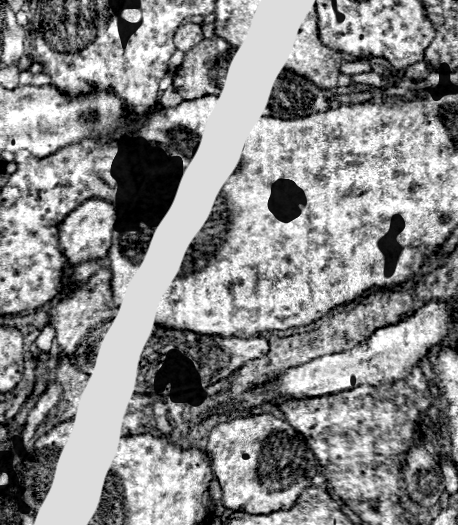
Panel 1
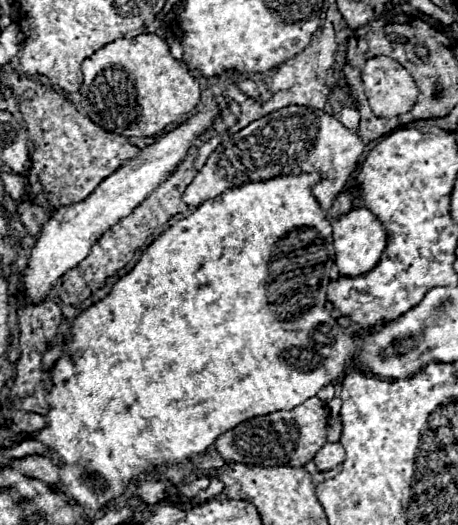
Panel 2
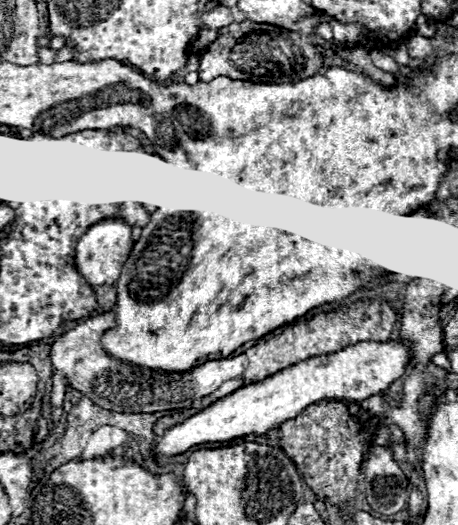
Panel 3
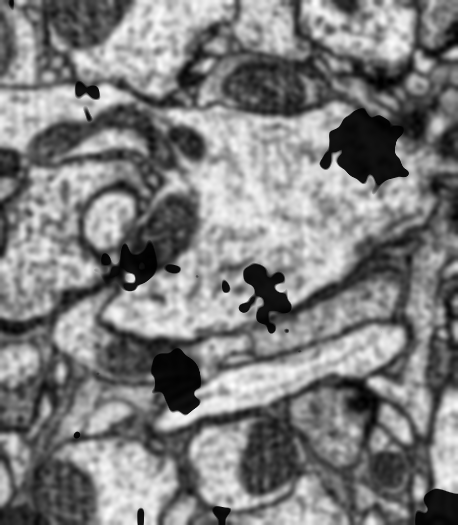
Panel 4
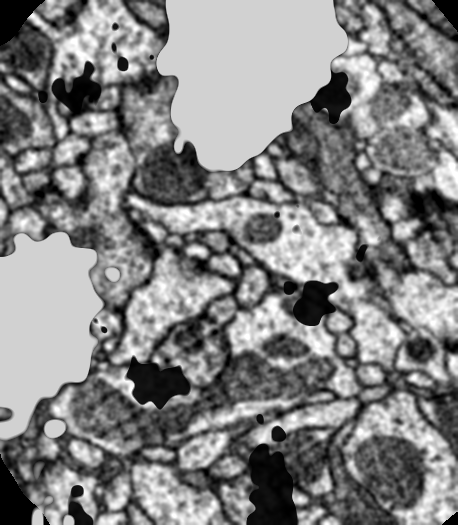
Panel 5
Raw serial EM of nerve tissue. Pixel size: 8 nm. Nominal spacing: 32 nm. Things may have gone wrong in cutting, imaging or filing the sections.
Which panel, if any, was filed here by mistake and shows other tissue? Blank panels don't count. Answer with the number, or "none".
5

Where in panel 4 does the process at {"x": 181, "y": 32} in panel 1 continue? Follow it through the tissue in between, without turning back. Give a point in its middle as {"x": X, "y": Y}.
{"x": 217, "y": 46}

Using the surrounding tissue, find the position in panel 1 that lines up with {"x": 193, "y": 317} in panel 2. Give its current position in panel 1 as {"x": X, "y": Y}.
{"x": 303, "y": 235}

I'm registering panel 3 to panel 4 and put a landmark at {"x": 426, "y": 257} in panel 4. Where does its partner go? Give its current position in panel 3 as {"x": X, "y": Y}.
{"x": 422, "y": 285}

